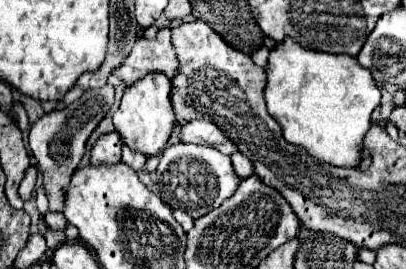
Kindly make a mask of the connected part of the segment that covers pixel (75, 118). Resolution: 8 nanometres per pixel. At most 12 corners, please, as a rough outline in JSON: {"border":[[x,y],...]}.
{"border":[[114,87],[86,91],[32,125],[28,143],[52,211],[110,111]]}

